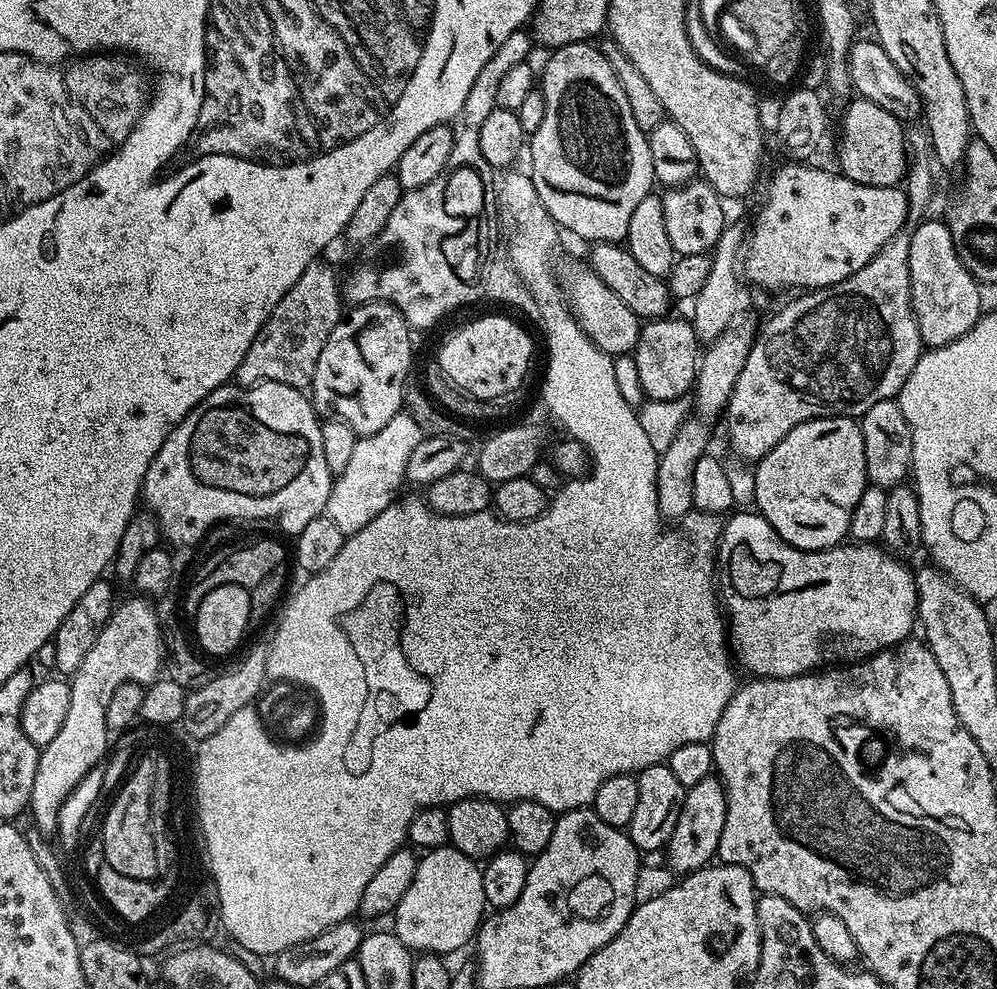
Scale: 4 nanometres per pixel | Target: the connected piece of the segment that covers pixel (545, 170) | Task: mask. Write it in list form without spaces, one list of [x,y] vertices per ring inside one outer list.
[[[585,42],[583,44],[567,44],[555,49],[552,56],[544,64],[544,76],[539,77],[538,88],[544,93],[546,102],[546,114],[542,118],[542,126],[538,126],[536,132],[530,136],[530,152],[532,148],[532,170],[530,177],[534,184],[534,190],[538,192],[542,200],[542,206],[546,208],[556,220],[557,224],[565,233],[573,232],[580,240],[595,242],[598,244],[620,244],[627,241],[630,230],[630,218],[642,198],[646,198],[653,191],[656,175],[654,174],[654,162],[650,162],[650,146],[645,132],[634,122],[634,113],[630,110],[630,102],[626,102],[626,94],[622,94],[622,86],[618,86],[618,78],[614,70],[610,70],[610,62],[606,62],[603,51],[595,48],[595,43]]]

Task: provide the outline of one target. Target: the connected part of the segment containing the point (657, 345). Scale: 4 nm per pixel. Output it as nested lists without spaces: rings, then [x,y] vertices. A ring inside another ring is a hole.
[[[691,319],[649,320],[640,329],[634,355],[637,360],[639,381],[645,397],[651,400],[670,400],[687,397],[696,382],[698,361],[702,355],[702,341],[696,336]]]

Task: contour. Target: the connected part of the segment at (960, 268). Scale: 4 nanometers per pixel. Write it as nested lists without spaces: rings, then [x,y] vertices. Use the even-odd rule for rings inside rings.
[[[924,220],[910,232],[910,294],[918,322],[920,342],[925,349],[941,348],[966,334],[980,321],[981,285],[966,270],[954,246],[947,223]]]

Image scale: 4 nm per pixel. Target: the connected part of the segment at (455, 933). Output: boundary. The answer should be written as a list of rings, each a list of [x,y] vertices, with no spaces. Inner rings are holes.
[[[451,846],[425,851],[417,859],[414,882],[410,882],[396,907],[396,937],[416,954],[445,954],[467,944],[469,947],[486,919],[487,900],[481,869],[477,861]]]

